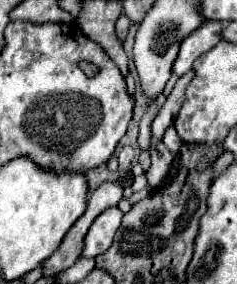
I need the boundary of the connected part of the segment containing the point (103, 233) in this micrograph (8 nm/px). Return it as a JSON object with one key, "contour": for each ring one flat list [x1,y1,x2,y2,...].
{"contour":[[111,207,107,211,103,211,93,225,89,227,87,235,85,235,85,245,81,251,81,257,97,257,101,253,105,253,111,247,111,241,121,225,123,213,119,207]]}

